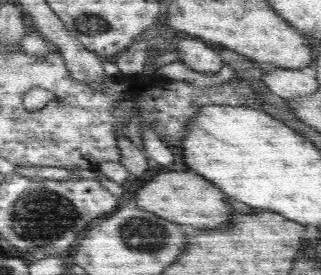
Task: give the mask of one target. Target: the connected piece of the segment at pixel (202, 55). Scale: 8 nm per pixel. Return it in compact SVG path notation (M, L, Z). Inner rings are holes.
M185 38L177 42L179 62L184 63L189 69L197 70L201 74L217 74L225 65L221 55L213 47L198 38Z

